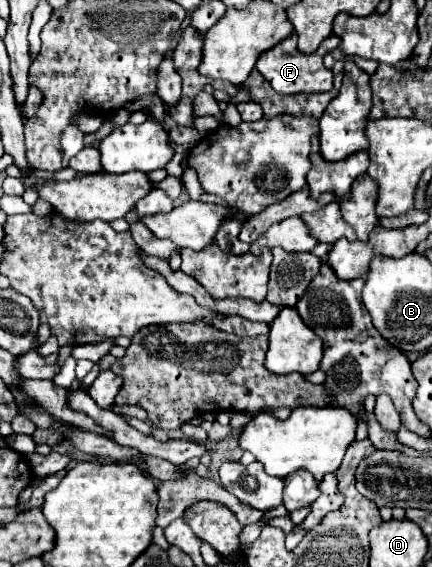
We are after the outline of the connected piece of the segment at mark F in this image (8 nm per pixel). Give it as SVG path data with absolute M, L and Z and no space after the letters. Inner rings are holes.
M291 35L289 39L281 41L277 47L265 51L261 55L261 59L257 61L257 69L259 73L269 81L269 85L277 91L277 93L285 93L285 95L293 95L293 93L321 93L321 91L331 91L333 89L333 73L331 69L327 69L323 65L323 57L333 51L339 45L339 37L331 35L327 37L321 47L313 53L313 55L305 55L297 49L297 37Z

